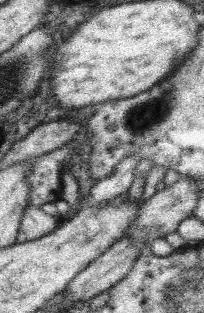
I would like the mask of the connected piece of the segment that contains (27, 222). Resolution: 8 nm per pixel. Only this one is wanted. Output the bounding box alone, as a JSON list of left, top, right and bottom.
[16,204,60,242]

